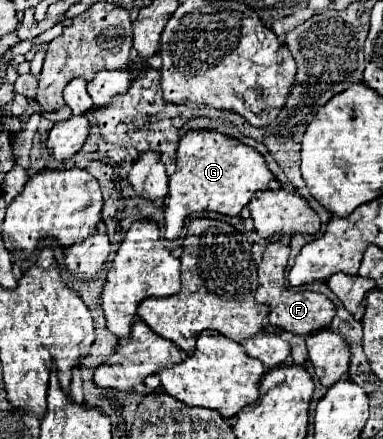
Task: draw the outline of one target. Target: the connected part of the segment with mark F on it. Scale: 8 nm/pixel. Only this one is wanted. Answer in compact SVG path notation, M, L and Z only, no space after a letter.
M280 240L268 242L264 254L262 254L262 262L258 268L258 290L256 290L256 300L264 302L270 306L270 324L294 332L294 334L312 334L316 330L328 328L334 314L336 314L336 306L334 302L320 292L310 292L310 290L298 290L298 288L290 288L290 284L286 282L286 264L288 264L288 254L290 254L290 246L282 244Z

